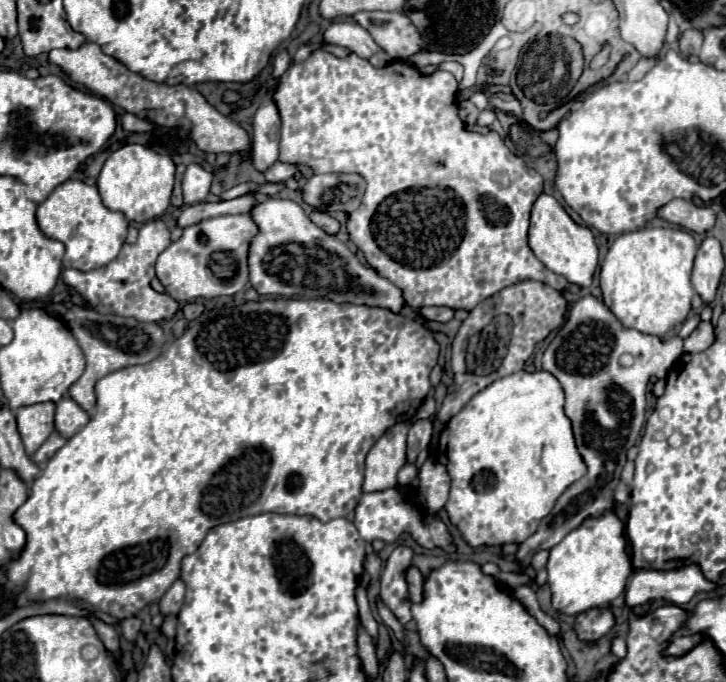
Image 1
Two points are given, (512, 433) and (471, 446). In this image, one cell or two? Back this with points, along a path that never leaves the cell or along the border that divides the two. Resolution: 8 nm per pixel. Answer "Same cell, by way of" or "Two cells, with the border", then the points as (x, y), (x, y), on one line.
Same cell, by way of (482, 447)

